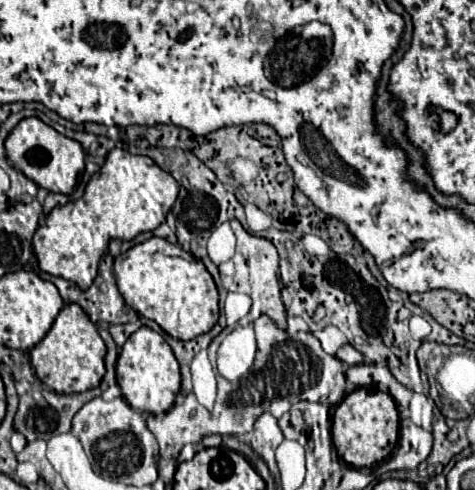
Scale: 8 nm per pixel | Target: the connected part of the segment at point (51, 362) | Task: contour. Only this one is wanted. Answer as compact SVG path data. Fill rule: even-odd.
M67 303L53 321L47 335L29 351L35 375L57 393L81 393L97 387L105 375L105 343L89 315L77 305Z

